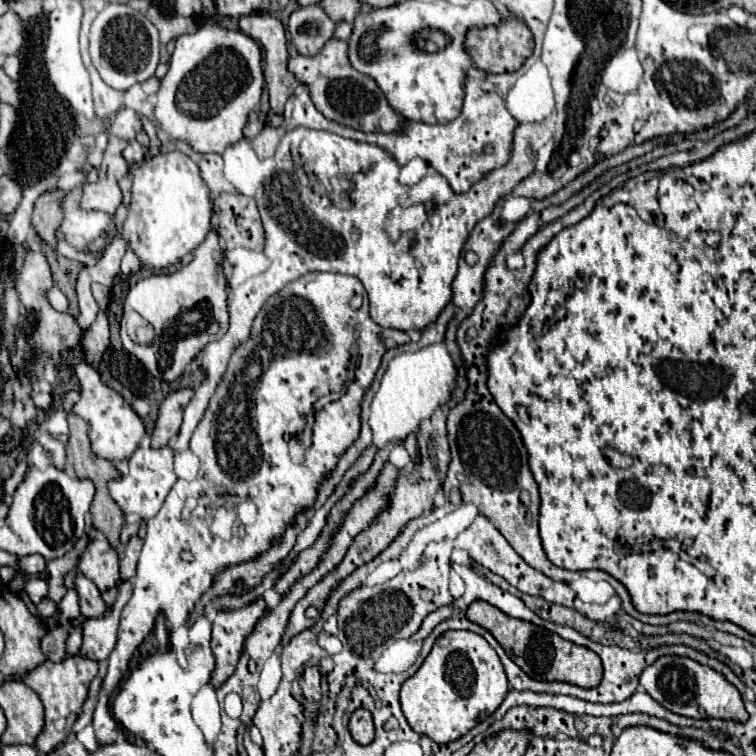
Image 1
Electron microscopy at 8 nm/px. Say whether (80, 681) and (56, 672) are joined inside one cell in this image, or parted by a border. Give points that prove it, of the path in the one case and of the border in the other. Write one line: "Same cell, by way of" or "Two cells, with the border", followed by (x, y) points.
Same cell, by way of (68, 675)

